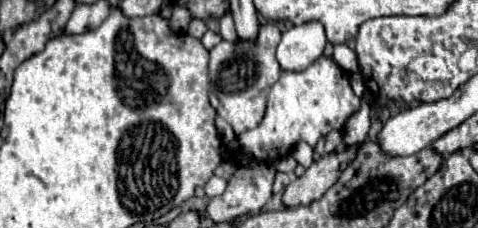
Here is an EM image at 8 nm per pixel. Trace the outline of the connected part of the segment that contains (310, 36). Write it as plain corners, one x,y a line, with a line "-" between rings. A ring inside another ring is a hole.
318,21
294,25
282,33
282,41
276,49
276,59
286,71
302,71
312,65
324,51
326,33

